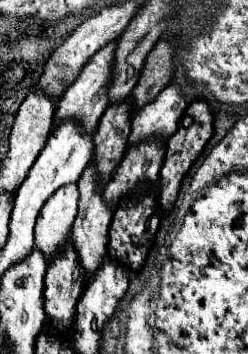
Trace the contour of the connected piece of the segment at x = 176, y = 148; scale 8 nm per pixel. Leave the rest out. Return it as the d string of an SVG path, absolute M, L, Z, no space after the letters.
M196 98L188 106L188 110L184 110L184 116L178 122L178 130L168 138L168 142L166 142L166 156L164 156L164 164L162 164L162 170L160 170L160 206L164 208L164 212L168 212L172 208L172 204L174 204L174 200L178 196L178 188L180 188L182 176L188 172L192 162L202 152L204 144L210 140L210 136L212 136L212 122L214 122L214 114L212 114L210 104L206 100L202 100L202 98Z

